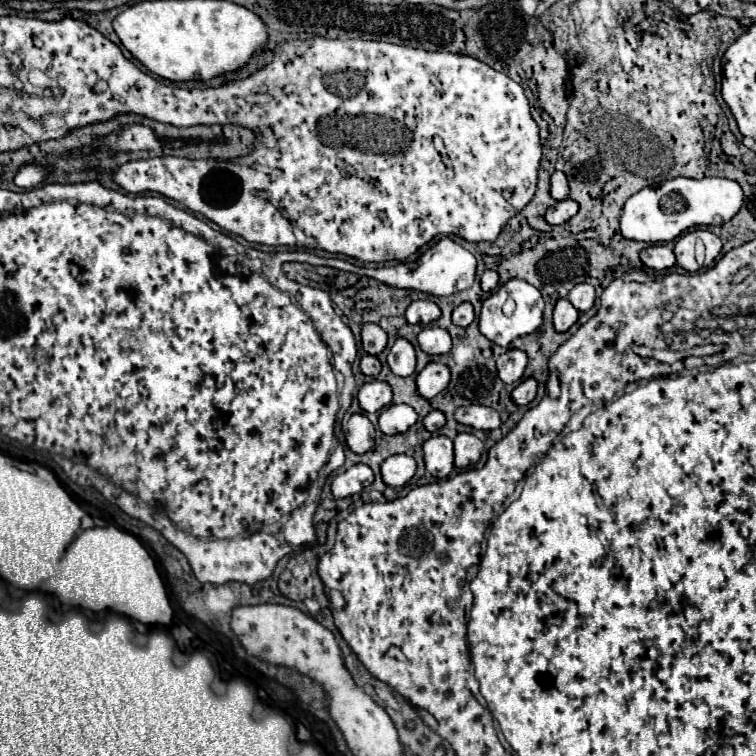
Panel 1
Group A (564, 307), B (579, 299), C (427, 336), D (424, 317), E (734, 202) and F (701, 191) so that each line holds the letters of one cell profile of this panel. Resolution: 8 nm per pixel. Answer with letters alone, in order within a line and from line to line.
A
B
C
D
E F

